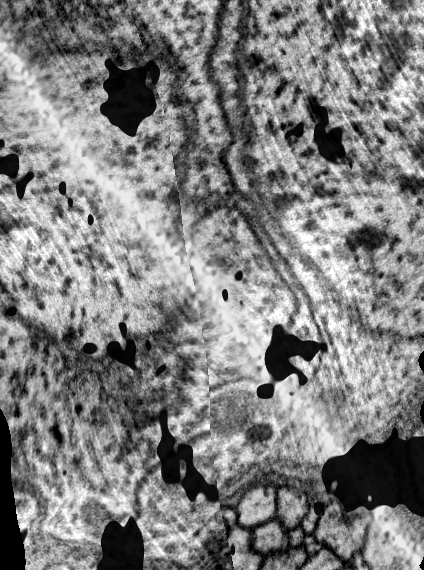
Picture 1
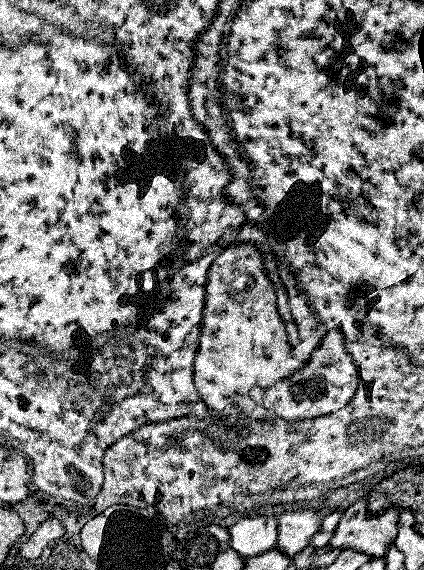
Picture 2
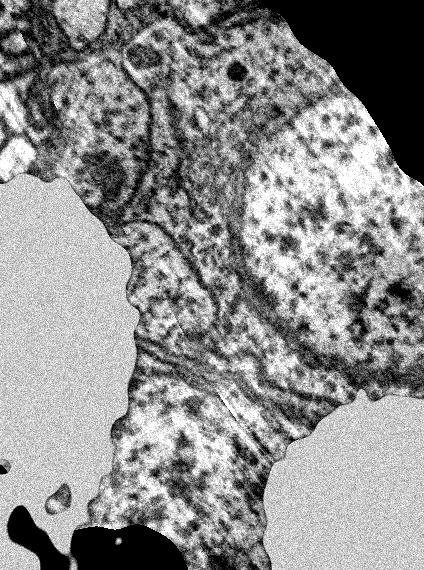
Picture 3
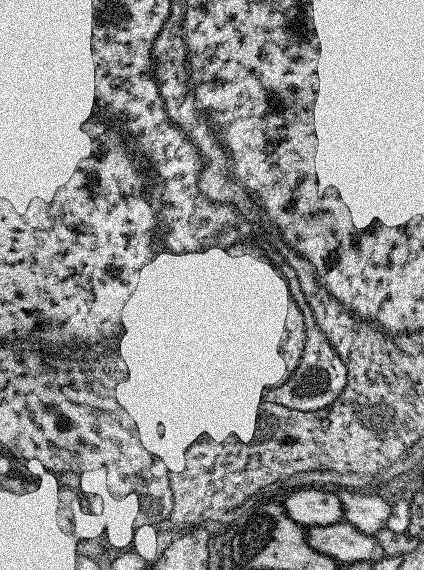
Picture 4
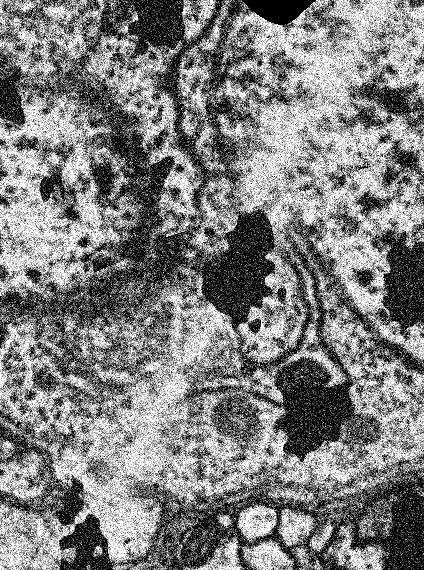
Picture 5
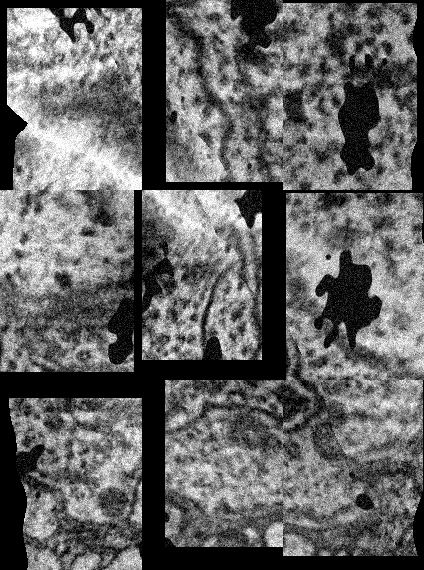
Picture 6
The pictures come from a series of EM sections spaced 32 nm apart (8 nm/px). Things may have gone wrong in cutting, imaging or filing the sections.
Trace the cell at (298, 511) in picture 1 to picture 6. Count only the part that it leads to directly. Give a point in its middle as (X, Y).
(298, 551)

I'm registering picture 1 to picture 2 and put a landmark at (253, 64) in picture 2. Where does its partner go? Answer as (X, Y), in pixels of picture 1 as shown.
(267, 23)

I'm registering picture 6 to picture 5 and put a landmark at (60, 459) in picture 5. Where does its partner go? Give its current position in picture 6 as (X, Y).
(73, 496)

